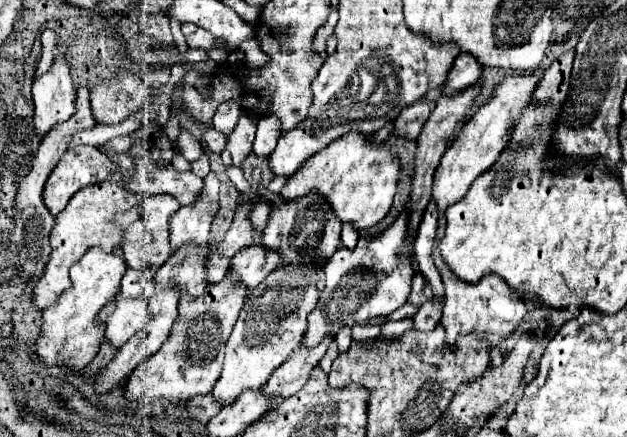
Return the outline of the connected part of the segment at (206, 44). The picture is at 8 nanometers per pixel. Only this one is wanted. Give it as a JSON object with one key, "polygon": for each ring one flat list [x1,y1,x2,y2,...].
{"polygon":[[198,28,194,34,186,36,186,42,190,48,202,48,202,50,210,50,214,44,214,36,210,36,210,32]]}

